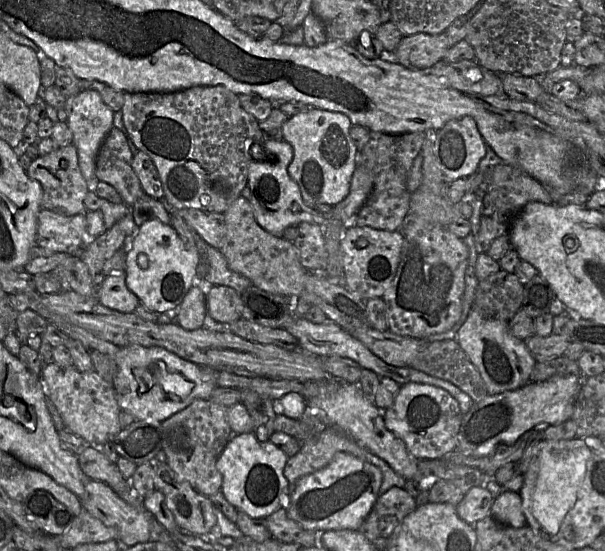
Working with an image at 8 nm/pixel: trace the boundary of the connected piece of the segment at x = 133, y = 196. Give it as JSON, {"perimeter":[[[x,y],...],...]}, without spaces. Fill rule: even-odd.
{"perimeter":[[[112,127],[99,148],[95,162],[96,181],[113,186],[130,208],[145,194],[132,168],[132,157],[123,132]]]}

